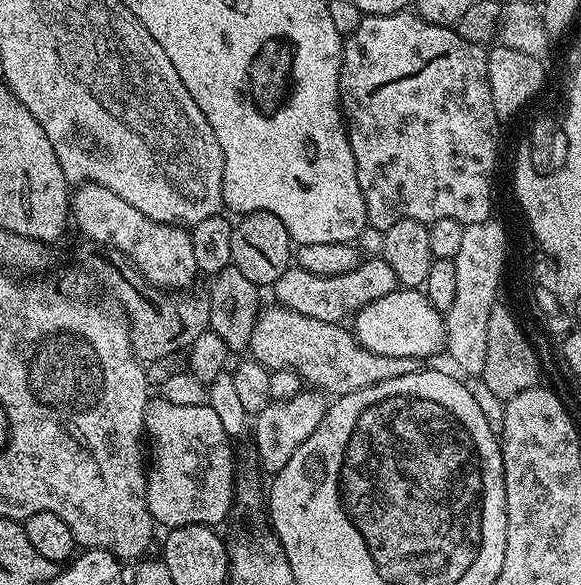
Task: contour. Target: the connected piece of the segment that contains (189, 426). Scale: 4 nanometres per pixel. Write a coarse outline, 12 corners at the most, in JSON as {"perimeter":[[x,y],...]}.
{"perimeter":[[151,400],[148,504],[164,529],[234,507],[233,440],[207,405]]}

